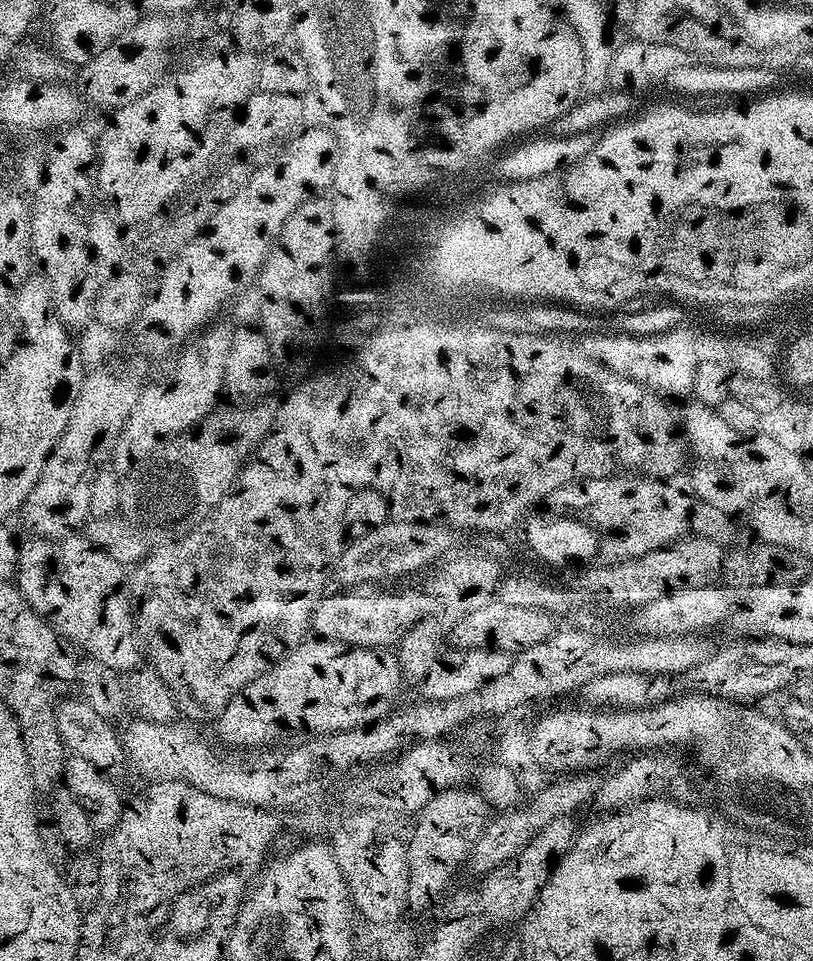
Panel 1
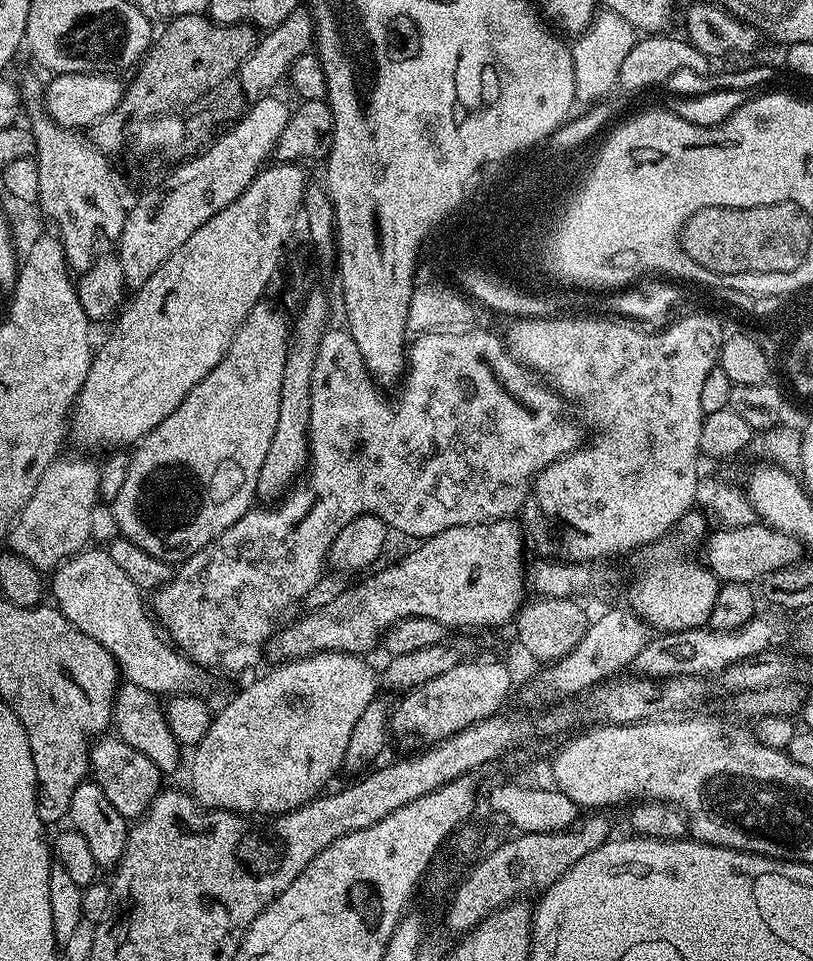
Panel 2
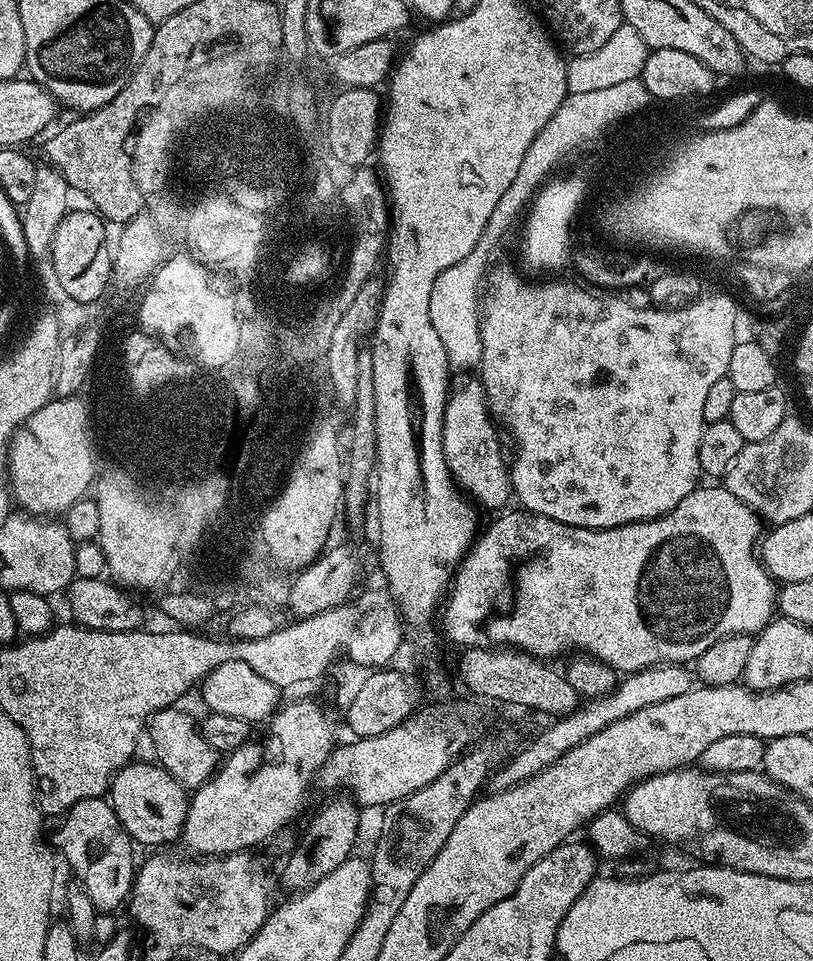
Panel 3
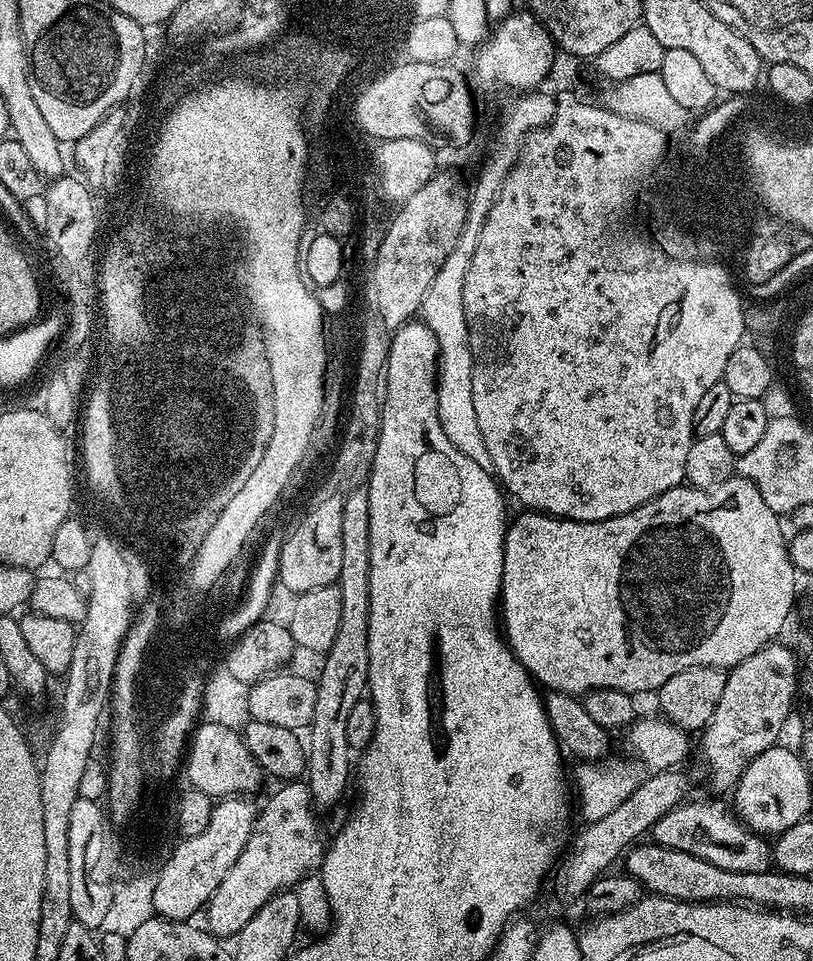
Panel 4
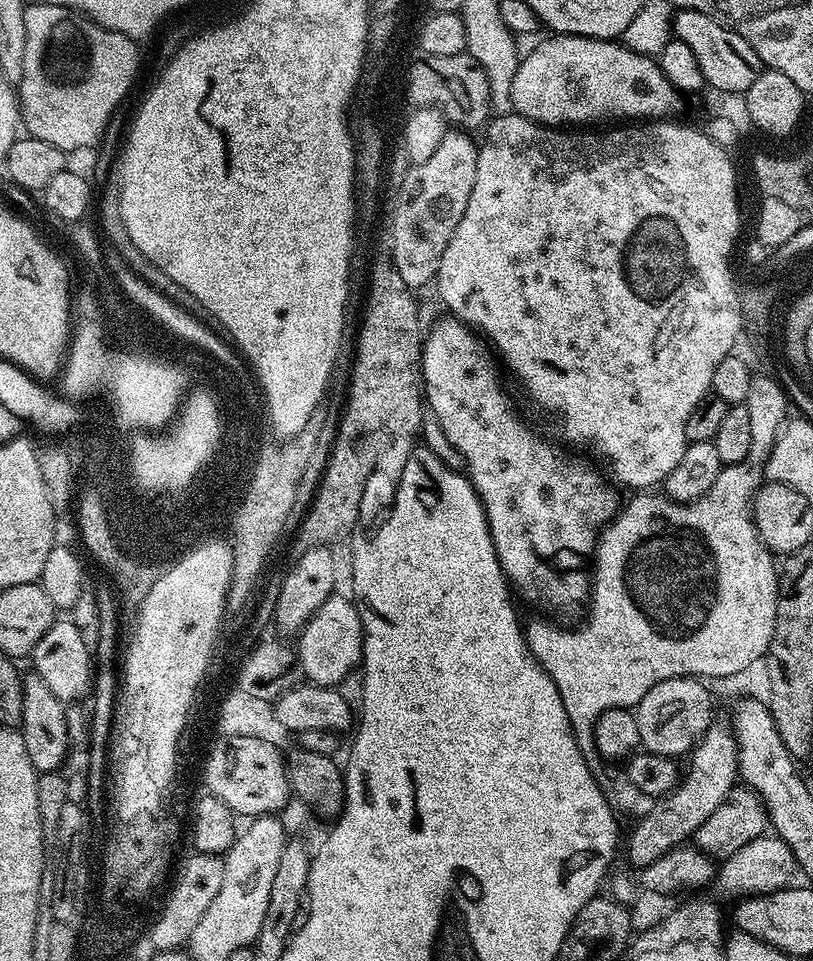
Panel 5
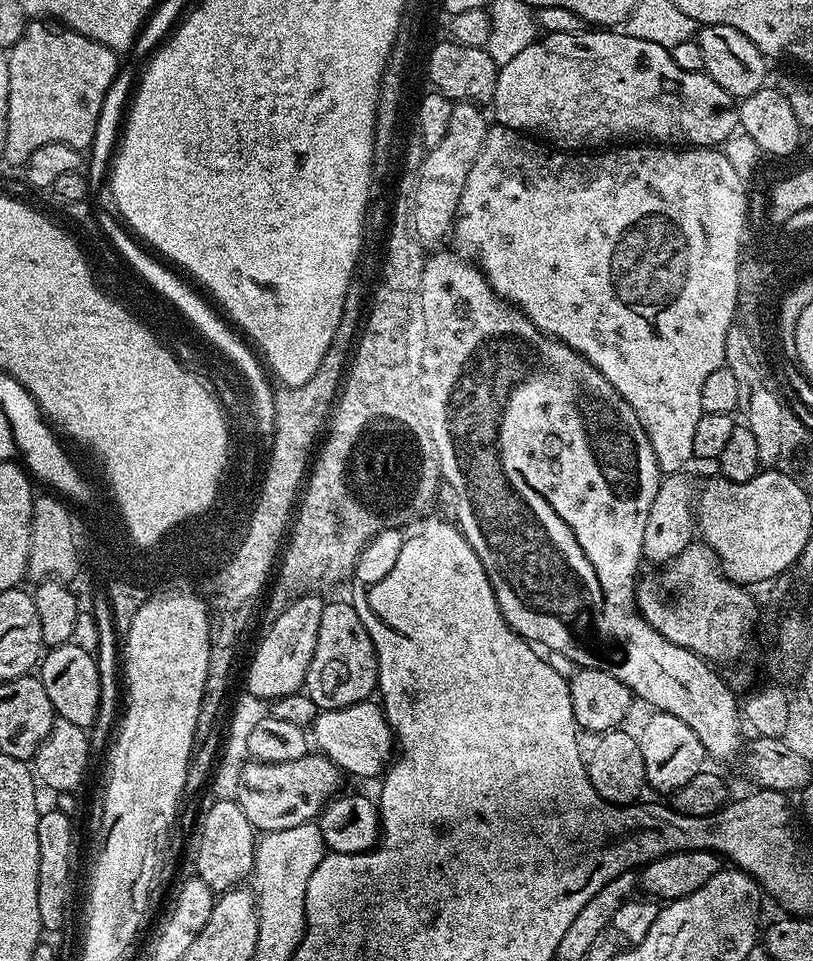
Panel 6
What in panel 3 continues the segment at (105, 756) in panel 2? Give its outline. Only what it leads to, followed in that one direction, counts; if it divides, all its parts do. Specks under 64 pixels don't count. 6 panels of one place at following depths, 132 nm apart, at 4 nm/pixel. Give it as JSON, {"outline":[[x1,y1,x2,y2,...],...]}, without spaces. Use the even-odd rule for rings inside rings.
{"outline":[[133,762,118,770,108,788,106,799,112,805,118,822,124,828,124,835,137,845,168,846,171,845,168,844,171,840,181,839,190,796,184,787,159,764]]}

